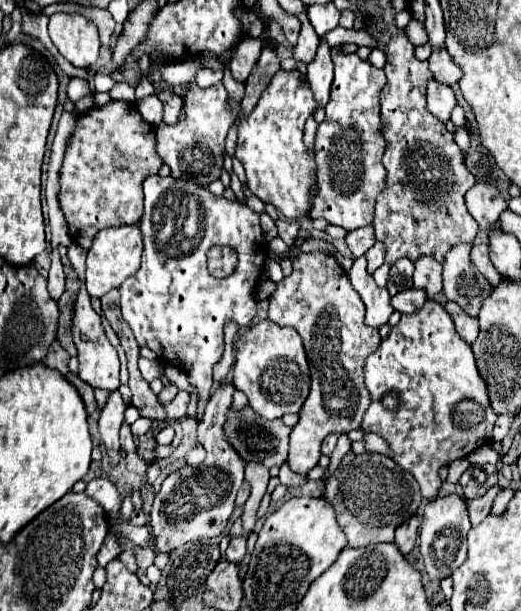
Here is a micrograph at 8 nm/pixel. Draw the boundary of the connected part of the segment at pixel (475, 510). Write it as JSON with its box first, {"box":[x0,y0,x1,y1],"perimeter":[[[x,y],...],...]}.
{"box":[467,483,501,525],"perimeter":[[[497,483],[489,493],[485,493],[483,497],[477,497],[473,501],[467,501],[467,507],[469,507],[469,517],[471,517],[471,525],[479,525],[489,513],[491,513],[491,505],[497,497],[497,493],[501,491],[501,485]]]}

